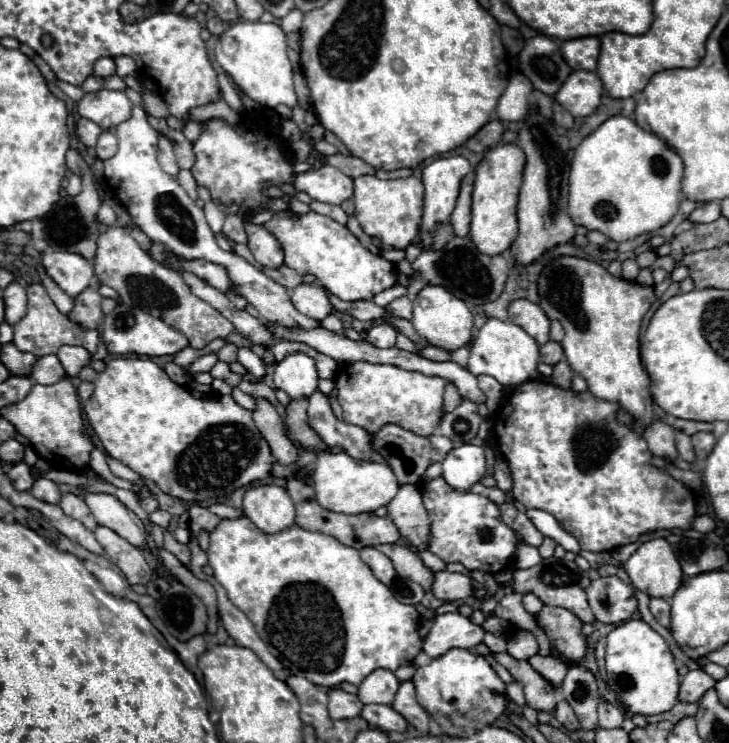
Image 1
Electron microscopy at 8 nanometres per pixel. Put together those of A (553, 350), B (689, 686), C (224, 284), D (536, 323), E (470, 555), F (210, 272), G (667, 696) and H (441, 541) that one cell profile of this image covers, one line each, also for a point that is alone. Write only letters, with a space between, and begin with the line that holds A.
A
B
C F
D
E H
G

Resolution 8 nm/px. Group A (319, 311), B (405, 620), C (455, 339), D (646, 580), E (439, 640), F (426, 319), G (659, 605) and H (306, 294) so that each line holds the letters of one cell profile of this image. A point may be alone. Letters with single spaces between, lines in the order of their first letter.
A H
B
C F
D
E
G

